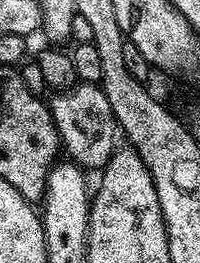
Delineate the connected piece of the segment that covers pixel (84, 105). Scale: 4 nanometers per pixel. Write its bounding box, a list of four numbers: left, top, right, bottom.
[49,83,117,171]

